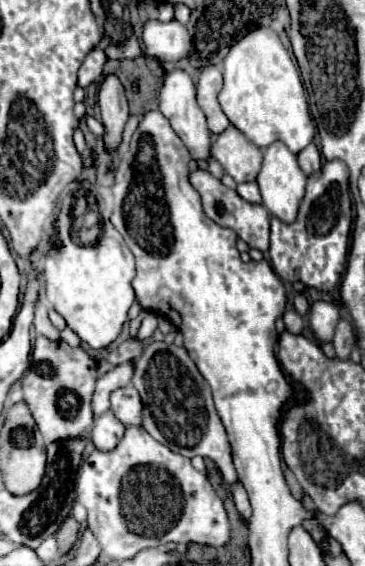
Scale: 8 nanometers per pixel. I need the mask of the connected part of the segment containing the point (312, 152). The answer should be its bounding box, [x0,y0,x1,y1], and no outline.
[299,144,321,176]

